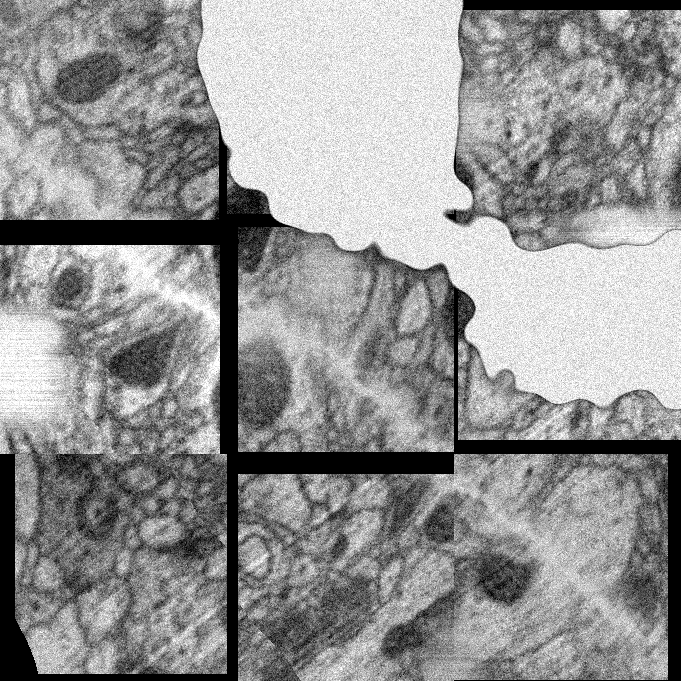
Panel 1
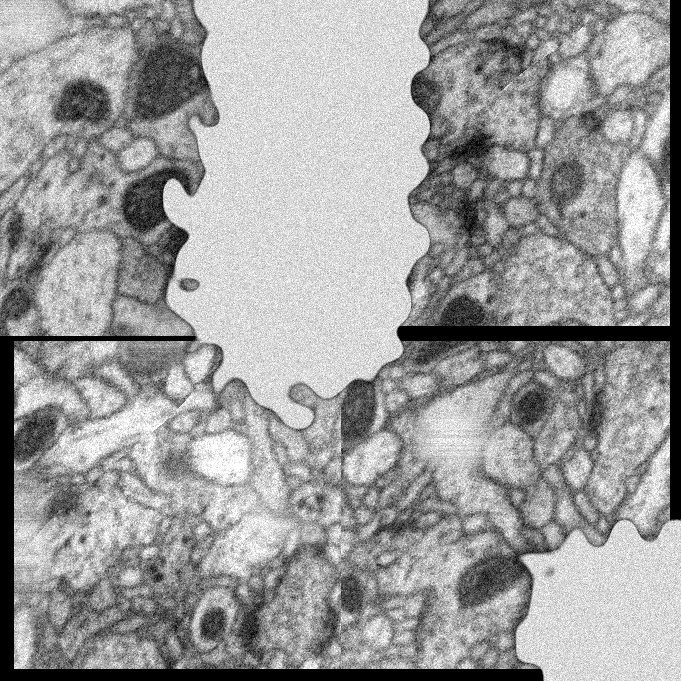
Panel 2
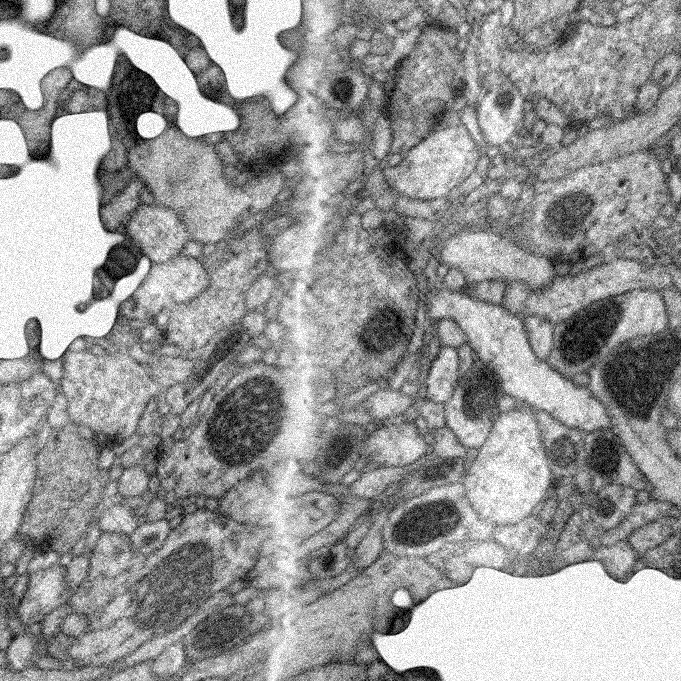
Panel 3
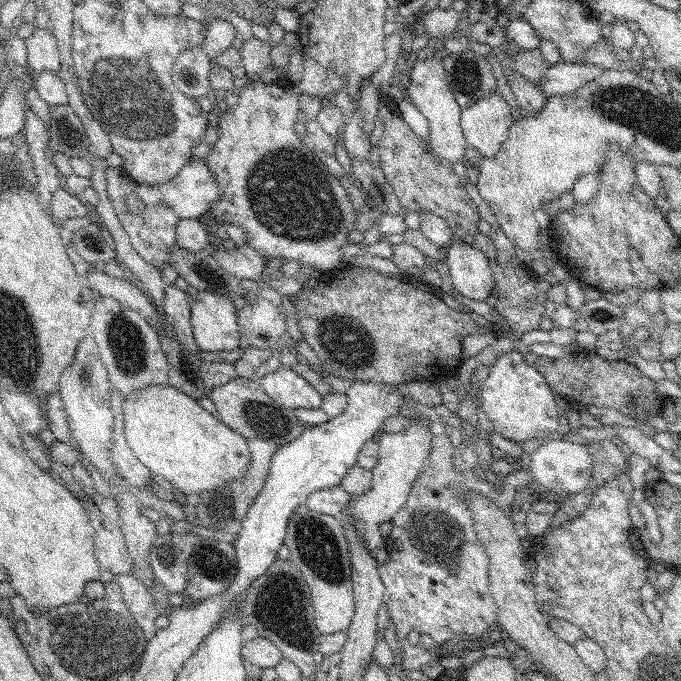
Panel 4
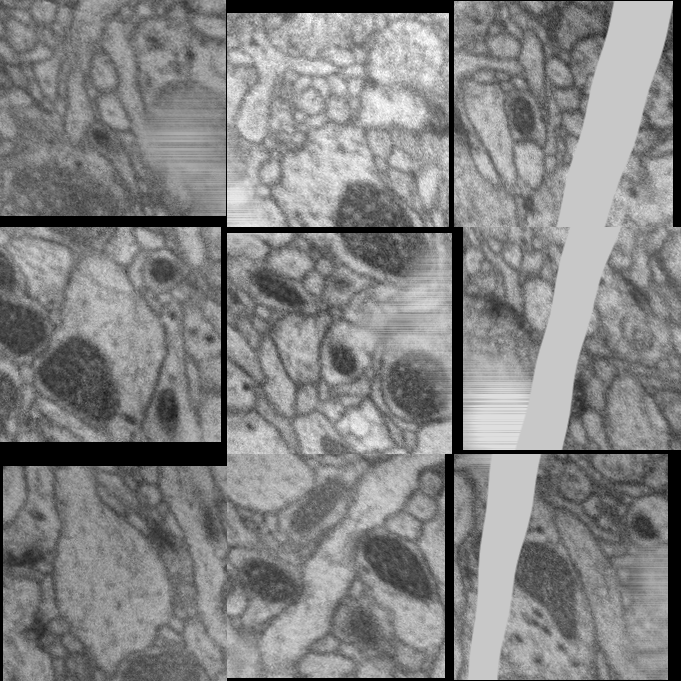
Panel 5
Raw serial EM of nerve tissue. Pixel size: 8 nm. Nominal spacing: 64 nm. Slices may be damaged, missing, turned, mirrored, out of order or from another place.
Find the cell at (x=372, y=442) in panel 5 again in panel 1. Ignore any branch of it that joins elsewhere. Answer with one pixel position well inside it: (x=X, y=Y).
(x=417, y=308)

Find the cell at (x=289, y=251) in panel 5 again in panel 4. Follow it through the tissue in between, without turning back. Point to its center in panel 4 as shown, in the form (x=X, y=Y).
(x=192, y=235)

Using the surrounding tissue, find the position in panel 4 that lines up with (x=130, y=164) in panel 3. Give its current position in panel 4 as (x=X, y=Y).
(x=555, y=94)

